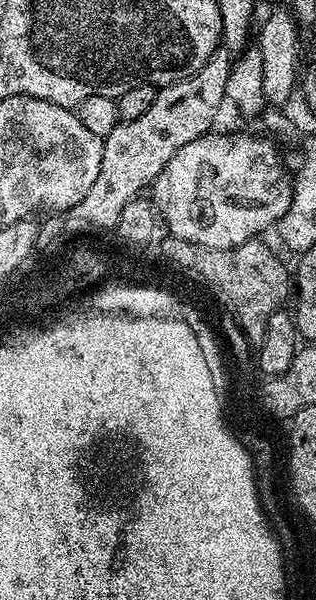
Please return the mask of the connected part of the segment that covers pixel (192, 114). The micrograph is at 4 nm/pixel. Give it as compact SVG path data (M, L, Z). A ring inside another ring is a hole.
M226 50L216 51L215 56L199 70L195 75L190 75L184 79L179 79L176 83L168 83L160 86L155 92L153 105L137 121L124 123L120 121L107 138L103 140L103 152L101 153L101 173L97 181L93 181L93 186L89 188L89 193L77 205L68 208L62 213L52 214L50 217L42 220L39 228L38 246L51 251L54 247L62 245L66 239L71 239L74 235L95 235L98 231L109 232L118 225L118 219L121 217L121 211L125 205L129 204L131 199L140 194L139 191L154 183L155 179L169 165L169 157L181 149L181 145L189 145L189 141L197 141L197 137L208 134L215 123L215 118L219 115L219 106L224 106L227 93L227 78L231 72L232 60L229 58Z

